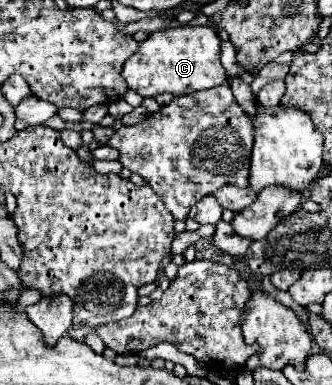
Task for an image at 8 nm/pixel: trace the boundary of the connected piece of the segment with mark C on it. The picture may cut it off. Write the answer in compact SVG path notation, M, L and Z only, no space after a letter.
M171 27L151 33L139 43L137 51L123 65L123 79L129 89L143 97L155 97L159 93L189 95L217 87L227 81L227 73L221 65L221 39L211 27Z

